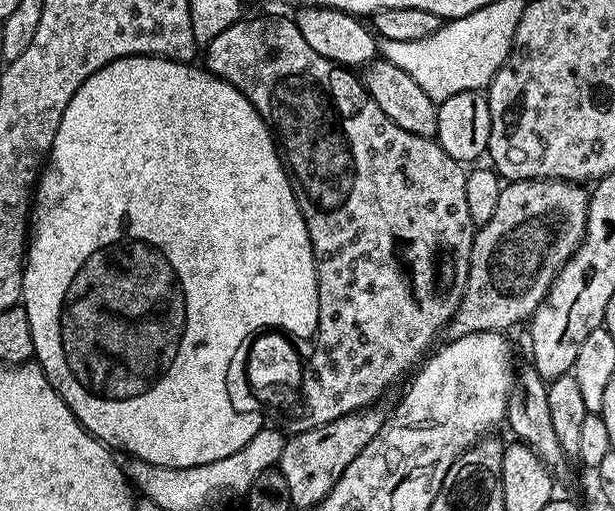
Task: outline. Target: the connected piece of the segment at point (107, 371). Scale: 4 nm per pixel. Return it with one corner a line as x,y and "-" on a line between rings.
134,54
131,58
118,58
105,68
93,72
89,80
77,88
73,100
65,108
61,116
61,124
57,128
57,136
51,145
51,153
39,175
39,180
33,195
33,217
29,222
29,245
25,251
23,268
23,296
21,304
27,309
29,328
33,332
35,358
37,365
43,370
43,375
53,384
53,388
65,400
65,404
77,416
79,423
95,438
111,447
112,451
124,450
125,455
140,458
149,464
168,466
169,468
189,468
203,464
213,464
232,456
249,443
257,432
265,426
265,414
249,406
246,387
243,386
243,346
247,346
247,334
255,330
255,326
287,326
287,330
295,330
295,334
317,334
319,328
319,289
315,275
315,253
311,250
309,232
305,228
305,220
301,216
301,208
295,199
291,187
291,175
283,165
280,151
277,149
277,139
271,133
266,120
249,104
249,100
233,84
224,78
219,78
202,65
195,66
191,62
176,62
174,58
157,58
149,54

